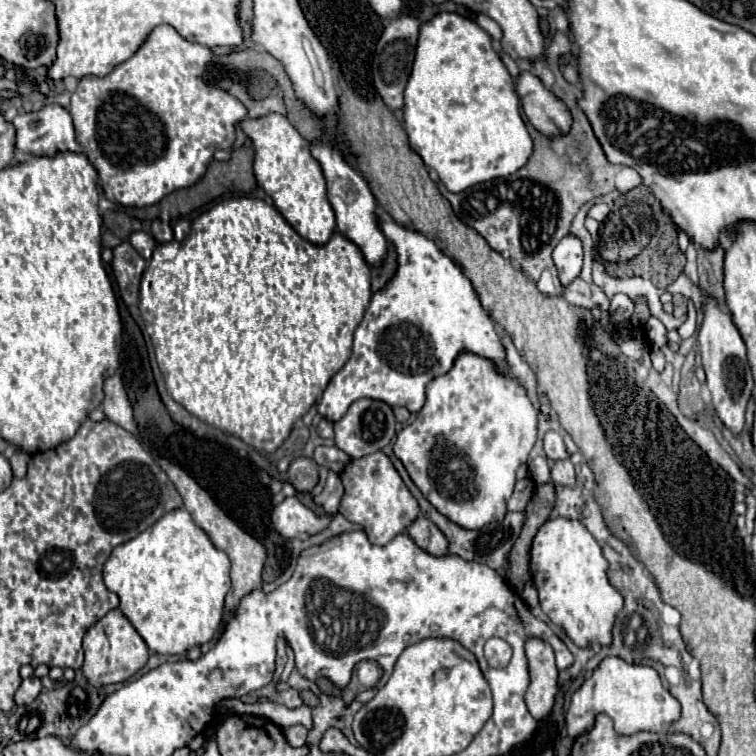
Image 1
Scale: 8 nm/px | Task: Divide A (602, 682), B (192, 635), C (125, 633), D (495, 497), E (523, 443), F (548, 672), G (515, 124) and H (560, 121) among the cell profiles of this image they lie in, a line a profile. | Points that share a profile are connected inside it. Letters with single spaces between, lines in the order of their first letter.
A
B
C
D E
F
G
H

